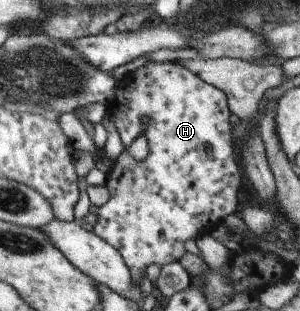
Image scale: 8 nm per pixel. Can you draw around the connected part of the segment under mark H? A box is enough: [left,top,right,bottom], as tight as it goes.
[92,61,241,285]

